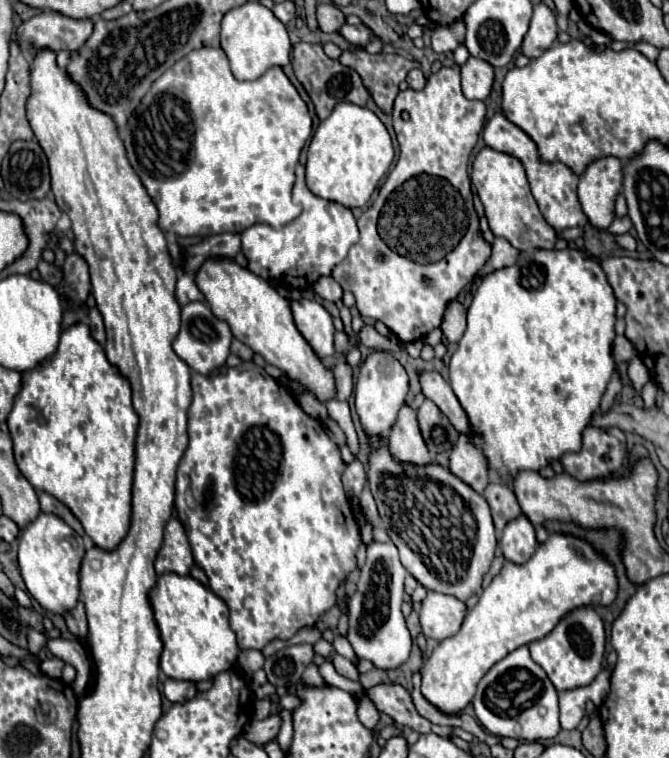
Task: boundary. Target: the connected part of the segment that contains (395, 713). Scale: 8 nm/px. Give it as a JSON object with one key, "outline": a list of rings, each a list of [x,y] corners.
{"outline":[[[383,682],[377,686],[371,686],[369,690],[365,690],[365,694],[369,696],[369,700],[375,704],[375,708],[381,714],[391,716],[395,722],[405,724],[413,730],[417,730],[419,734],[437,734],[441,738],[453,738],[453,726],[437,726],[431,724],[429,720],[421,718],[411,702],[411,694],[395,682]]]}

